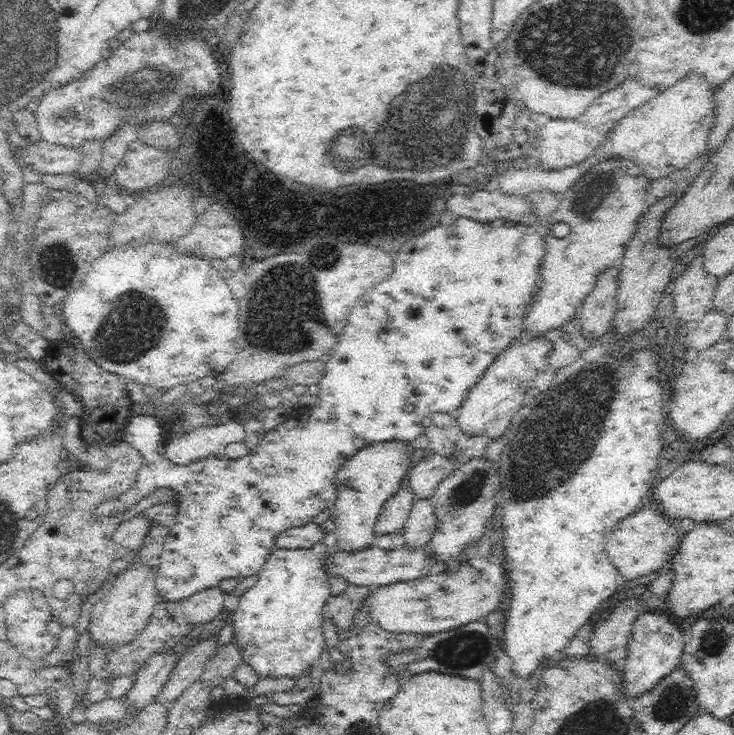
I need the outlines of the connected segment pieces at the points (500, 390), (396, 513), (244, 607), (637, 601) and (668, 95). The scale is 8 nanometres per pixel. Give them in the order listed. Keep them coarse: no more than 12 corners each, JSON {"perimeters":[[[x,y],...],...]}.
{"perimeters":[[[525,335],[496,356],[458,417],[468,435],[506,434],[554,344]],[[408,475],[382,505],[377,537],[402,530],[416,494]],[[320,540],[275,548],[232,612],[244,662],[301,676],[324,646]],[[628,596],[598,622],[591,650],[625,668],[633,622],[645,610]],[[688,72],[632,110],[590,161],[635,160],[651,180],[707,152],[714,86]]]}

